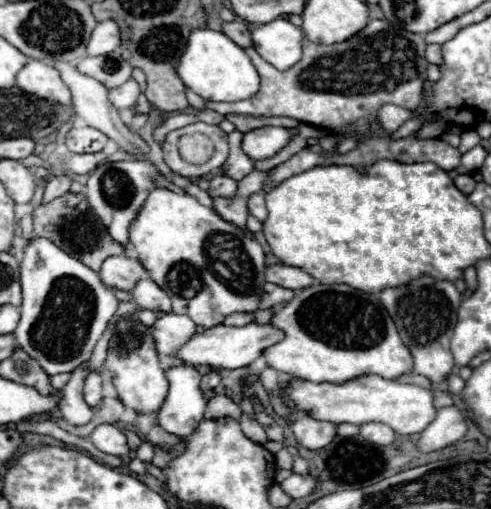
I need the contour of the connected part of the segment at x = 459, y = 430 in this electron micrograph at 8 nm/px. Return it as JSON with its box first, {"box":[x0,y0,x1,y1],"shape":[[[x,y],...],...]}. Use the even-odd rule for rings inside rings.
{"box":[416,406,468,452],"shape":[[[446,406],[438,412],[436,420],[424,428],[424,432],[416,442],[416,448],[420,452],[434,452],[446,448],[456,440],[460,440],[466,434],[466,430],[468,426],[462,412],[454,406]]]}

